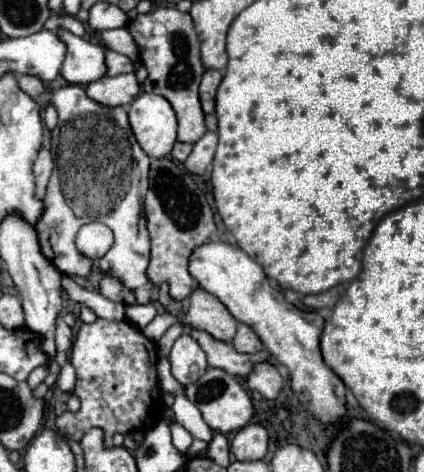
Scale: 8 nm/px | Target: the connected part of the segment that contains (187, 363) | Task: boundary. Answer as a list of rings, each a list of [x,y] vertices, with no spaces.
[[[182,334],[176,340],[168,358],[170,358],[170,364],[172,364],[172,376],[182,386],[190,386],[190,382],[196,382],[208,368],[204,350],[188,334]]]

